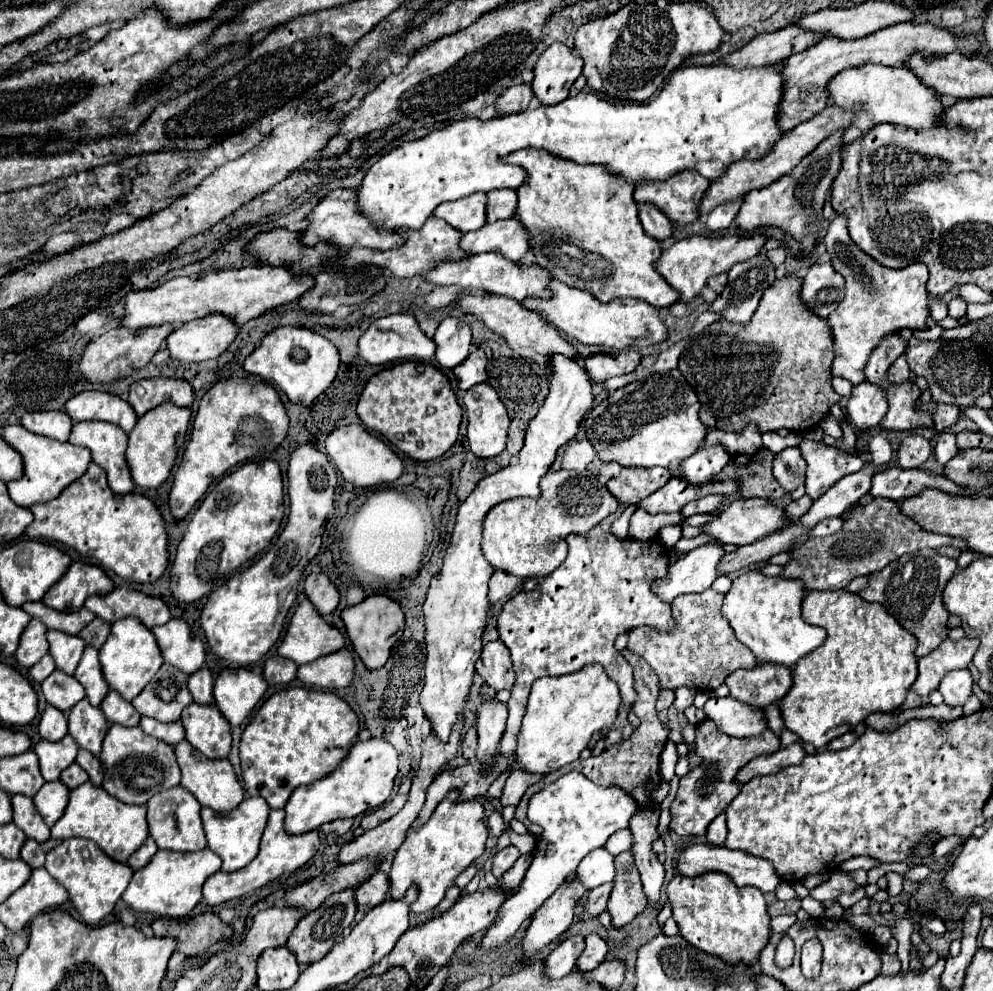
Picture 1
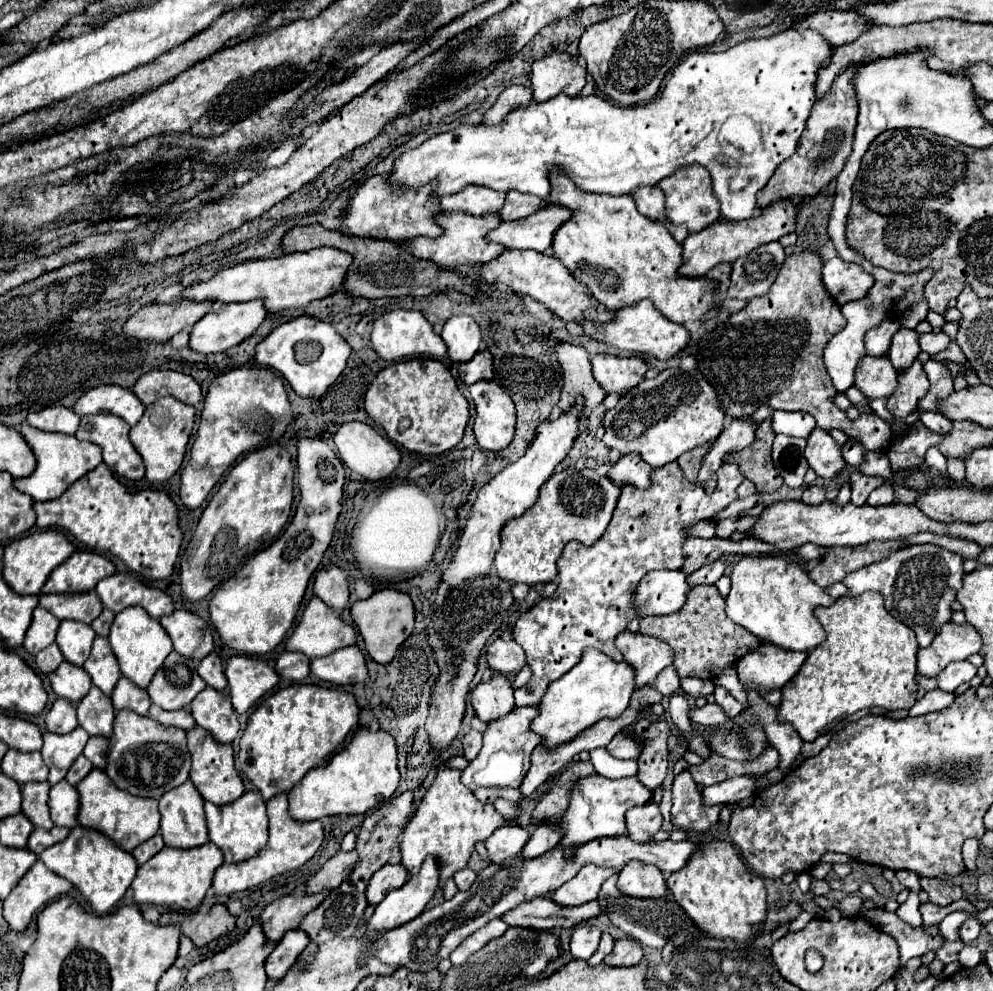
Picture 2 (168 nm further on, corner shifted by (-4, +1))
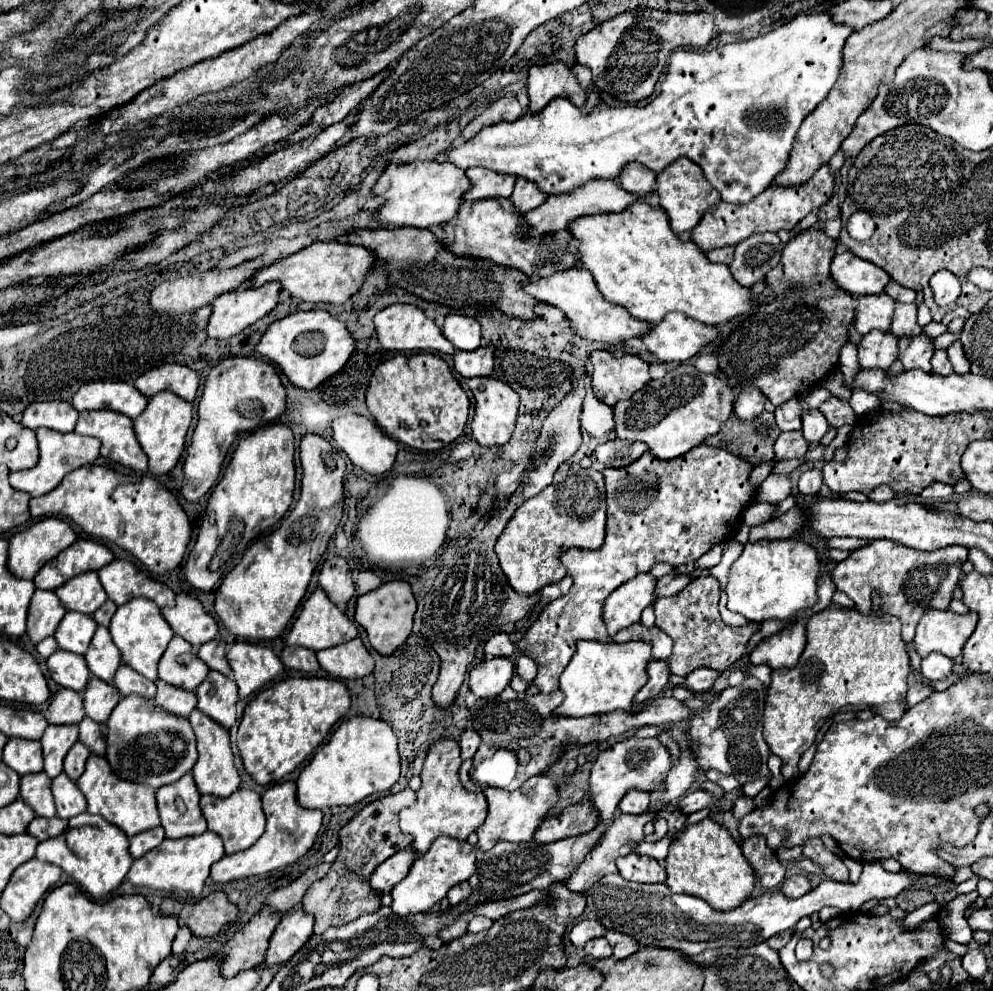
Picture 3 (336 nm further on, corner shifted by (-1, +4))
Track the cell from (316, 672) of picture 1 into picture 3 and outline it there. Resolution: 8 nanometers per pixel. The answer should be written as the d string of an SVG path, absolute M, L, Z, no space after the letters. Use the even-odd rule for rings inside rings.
M351 639L337 647L317 651L319 665L337 679L361 679L375 667L373 657L367 653L361 639Z

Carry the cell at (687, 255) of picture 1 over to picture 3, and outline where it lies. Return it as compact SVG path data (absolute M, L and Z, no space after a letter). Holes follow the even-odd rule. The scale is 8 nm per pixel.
M823 165L803 185L797 185L797 187L769 187L761 195L757 195L753 201L749 201L747 205L729 205L729 203L721 201L719 205L715 205L713 209L709 209L703 215L699 225L691 231L691 241L703 253L709 253L713 249L737 245L751 235L759 235L759 233L767 233L767 231L777 233L781 229L791 231L809 211L817 209L817 207L821 207L823 203L829 201L829 197L833 195L833 185L835 185L833 175L829 173L829 167Z

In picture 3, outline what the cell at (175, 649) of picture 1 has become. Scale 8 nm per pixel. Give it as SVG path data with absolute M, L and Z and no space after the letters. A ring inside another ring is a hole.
M177 595L175 607L163 607L161 613L175 635L183 637L193 647L199 647L217 635L217 621L205 613L203 605L197 599L189 595Z

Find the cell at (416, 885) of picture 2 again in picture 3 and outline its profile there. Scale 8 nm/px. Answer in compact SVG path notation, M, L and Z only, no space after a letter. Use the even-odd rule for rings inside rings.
M437 837L433 841L431 849L417 857L409 875L391 891L391 909L397 915L411 915L411 913L421 913L429 911L435 903L445 899L449 887L467 881L475 873L475 847L469 845L467 841L457 841L451 837Z

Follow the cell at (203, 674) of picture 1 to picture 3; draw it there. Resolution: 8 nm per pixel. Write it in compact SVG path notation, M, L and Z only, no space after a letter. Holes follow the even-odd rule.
M213 639L205 645L201 645L197 655L201 657L201 661L205 661L205 665L209 665L211 671L219 671L219 673L231 677L231 669L229 669L227 657L225 657L225 643L223 641Z

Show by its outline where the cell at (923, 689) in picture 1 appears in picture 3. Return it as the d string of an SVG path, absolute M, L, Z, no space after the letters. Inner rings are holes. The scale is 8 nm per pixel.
M929 609L921 623L917 625L917 635L913 639L915 651L925 659L929 653L937 651L947 657L959 657L963 647L977 625L977 613L957 615L953 611Z

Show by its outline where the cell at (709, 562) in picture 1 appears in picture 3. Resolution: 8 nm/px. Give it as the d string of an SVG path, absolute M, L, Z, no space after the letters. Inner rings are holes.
M641 573L607 597L603 605L603 621L611 637L619 629L629 627L641 619L643 609L653 605L657 599L655 587L657 579L651 573Z

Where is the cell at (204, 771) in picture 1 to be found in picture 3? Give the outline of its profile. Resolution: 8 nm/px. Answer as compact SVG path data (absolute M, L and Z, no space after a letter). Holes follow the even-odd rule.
M193 711L189 715L189 723L197 737L197 765L191 769L191 775L195 779L195 785L201 795L215 795L215 797L229 797L233 791L239 789L239 773L233 765L233 751L229 745L229 733L221 725L213 723L207 715L201 711Z

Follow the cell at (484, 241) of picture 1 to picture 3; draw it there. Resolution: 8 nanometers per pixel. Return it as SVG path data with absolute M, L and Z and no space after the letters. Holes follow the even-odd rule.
M589 181L587 185L581 185L581 187L573 189L573 193L565 193L565 195L557 195L557 197L547 197L543 205L527 211L523 215L523 219L527 223L525 237L529 239L529 237L537 237L537 235L545 235L545 233L555 233L555 231L567 229L569 221L573 221L577 217L595 215L595 213L609 213L609 211L621 211L631 201L637 201L637 199L639 197L627 193L615 181Z

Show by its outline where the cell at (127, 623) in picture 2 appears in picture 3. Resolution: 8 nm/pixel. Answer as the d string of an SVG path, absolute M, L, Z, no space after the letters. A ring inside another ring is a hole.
M131 599L129 603L121 605L115 611L109 631L111 631L111 637L115 639L117 649L121 651L123 663L129 665L131 669L135 669L137 673L141 673L143 677L155 681L157 679L157 663L159 663L161 655L165 653L169 641L175 635L171 631L169 623L163 619L159 607L149 599Z

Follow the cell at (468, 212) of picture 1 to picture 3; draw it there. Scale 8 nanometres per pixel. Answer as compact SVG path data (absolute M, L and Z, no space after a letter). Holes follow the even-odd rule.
M471 167L465 171L471 181L469 191L463 195L463 201L479 201L479 199L497 199L511 197L515 179L511 175L501 175L487 171L483 167Z

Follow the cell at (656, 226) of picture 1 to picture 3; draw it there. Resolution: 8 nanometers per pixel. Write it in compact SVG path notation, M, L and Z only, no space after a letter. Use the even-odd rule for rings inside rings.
M627 165L623 173L619 175L619 183L625 191L635 193L639 197L647 197L649 193L655 191L655 173L651 169L645 169L645 165Z

